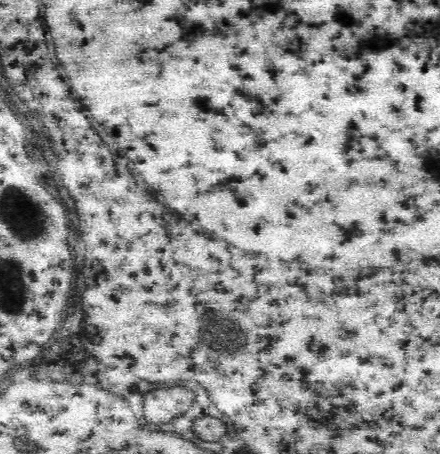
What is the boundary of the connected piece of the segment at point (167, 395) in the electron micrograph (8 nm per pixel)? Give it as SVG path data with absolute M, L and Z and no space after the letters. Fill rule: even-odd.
M158 388L146 394L144 414L150 422L174 422L196 406L197 396L190 388Z

